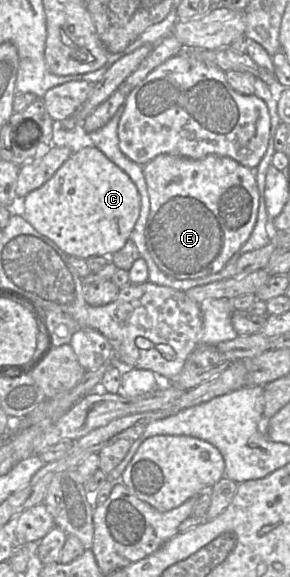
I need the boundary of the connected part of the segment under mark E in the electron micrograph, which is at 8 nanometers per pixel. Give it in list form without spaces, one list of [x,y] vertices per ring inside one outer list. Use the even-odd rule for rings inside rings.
[[[160,154],[143,166],[150,201],[145,225],[146,246],[158,268],[174,279],[198,279],[219,272],[249,238],[257,219],[256,169],[215,154],[189,159]]]

